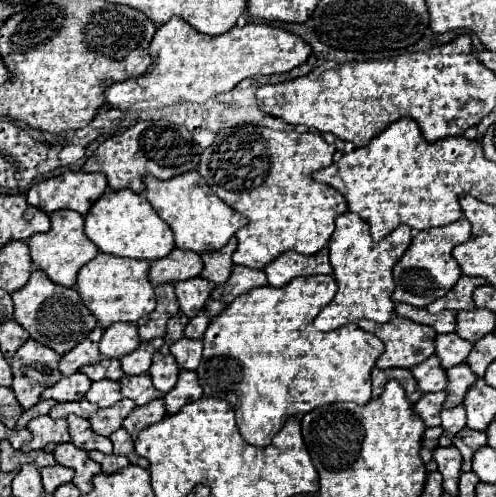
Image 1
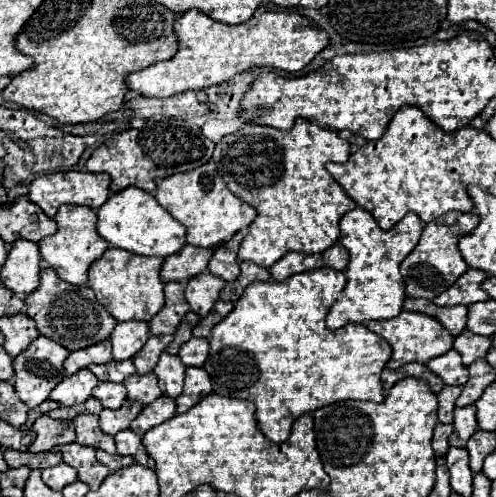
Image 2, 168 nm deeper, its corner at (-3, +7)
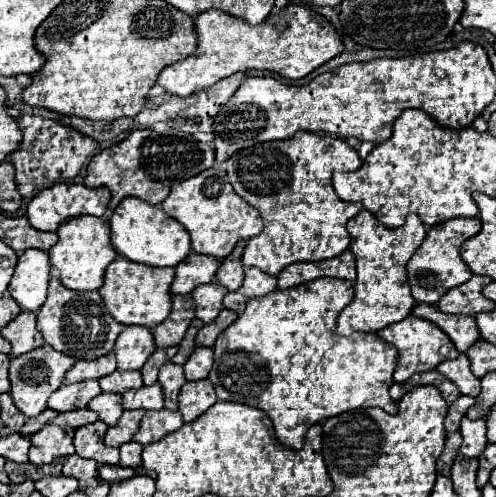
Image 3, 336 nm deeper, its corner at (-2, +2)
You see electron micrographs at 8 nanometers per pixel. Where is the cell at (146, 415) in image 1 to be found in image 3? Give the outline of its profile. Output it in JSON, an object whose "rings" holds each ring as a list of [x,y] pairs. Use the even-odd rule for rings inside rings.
{"rings":[[[167,408],[157,410],[157,412],[149,410],[149,412],[145,412],[145,416],[141,420],[141,426],[139,426],[133,440],[145,446],[145,444],[151,444],[151,442],[163,438],[165,434],[177,430],[181,424],[183,424],[183,418],[175,410],[173,412],[167,410]]]}

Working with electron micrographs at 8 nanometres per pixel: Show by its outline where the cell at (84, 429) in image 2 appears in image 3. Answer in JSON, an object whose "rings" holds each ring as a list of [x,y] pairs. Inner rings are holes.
{"rings":[[[101,420],[77,428],[73,440],[77,454],[83,458],[91,458],[99,464],[119,464],[119,448],[105,446],[103,442],[105,430],[107,426]]]}

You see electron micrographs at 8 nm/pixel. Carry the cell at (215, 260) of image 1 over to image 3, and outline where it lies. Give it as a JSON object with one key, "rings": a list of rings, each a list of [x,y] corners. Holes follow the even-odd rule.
{"rings":[[[237,244],[235,250],[231,252],[231,256],[225,258],[225,260],[221,260],[219,270],[217,270],[217,274],[215,274],[217,282],[219,282],[221,286],[225,286],[227,290],[237,290],[237,288],[243,284],[241,252],[243,252],[243,246]]]}

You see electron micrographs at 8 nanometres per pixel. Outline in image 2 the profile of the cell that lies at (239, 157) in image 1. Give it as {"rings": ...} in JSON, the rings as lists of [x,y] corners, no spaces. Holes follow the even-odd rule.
{"rings":[[[296,121],[292,131],[268,129],[264,125],[244,125],[232,135],[226,135],[216,143],[212,159],[218,161],[218,171],[224,177],[228,189],[258,211],[256,221],[248,227],[248,233],[238,249],[238,261],[252,261],[262,267],[272,267],[280,257],[290,251],[320,253],[332,247],[340,237],[340,219],[344,213],[356,207],[356,203],[344,193],[344,189],[326,171],[326,163],[344,163],[350,157],[350,143],[338,137],[336,131],[320,127],[312,121]]]}

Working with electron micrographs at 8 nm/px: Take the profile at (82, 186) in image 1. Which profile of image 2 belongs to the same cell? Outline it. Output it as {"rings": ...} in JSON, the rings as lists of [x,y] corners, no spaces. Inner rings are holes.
{"rings":[[[68,171],[68,173],[52,173],[52,175],[42,175],[36,177],[30,183],[30,193],[28,199],[36,203],[48,217],[54,217],[58,207],[64,203],[72,205],[86,205],[92,209],[98,209],[106,203],[110,197],[110,177],[106,173],[88,173],[88,171]]]}

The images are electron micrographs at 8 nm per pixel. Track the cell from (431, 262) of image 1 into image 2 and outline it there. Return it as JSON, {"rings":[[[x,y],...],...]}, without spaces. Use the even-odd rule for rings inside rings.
{"rings":[[[450,211],[436,221],[430,221],[420,237],[420,243],[416,249],[402,261],[400,271],[406,281],[406,297],[424,297],[424,299],[434,299],[440,293],[444,293],[466,269],[466,261],[460,255],[458,249],[458,239],[466,233],[470,233],[476,225],[480,223],[480,217],[476,211]]]}

